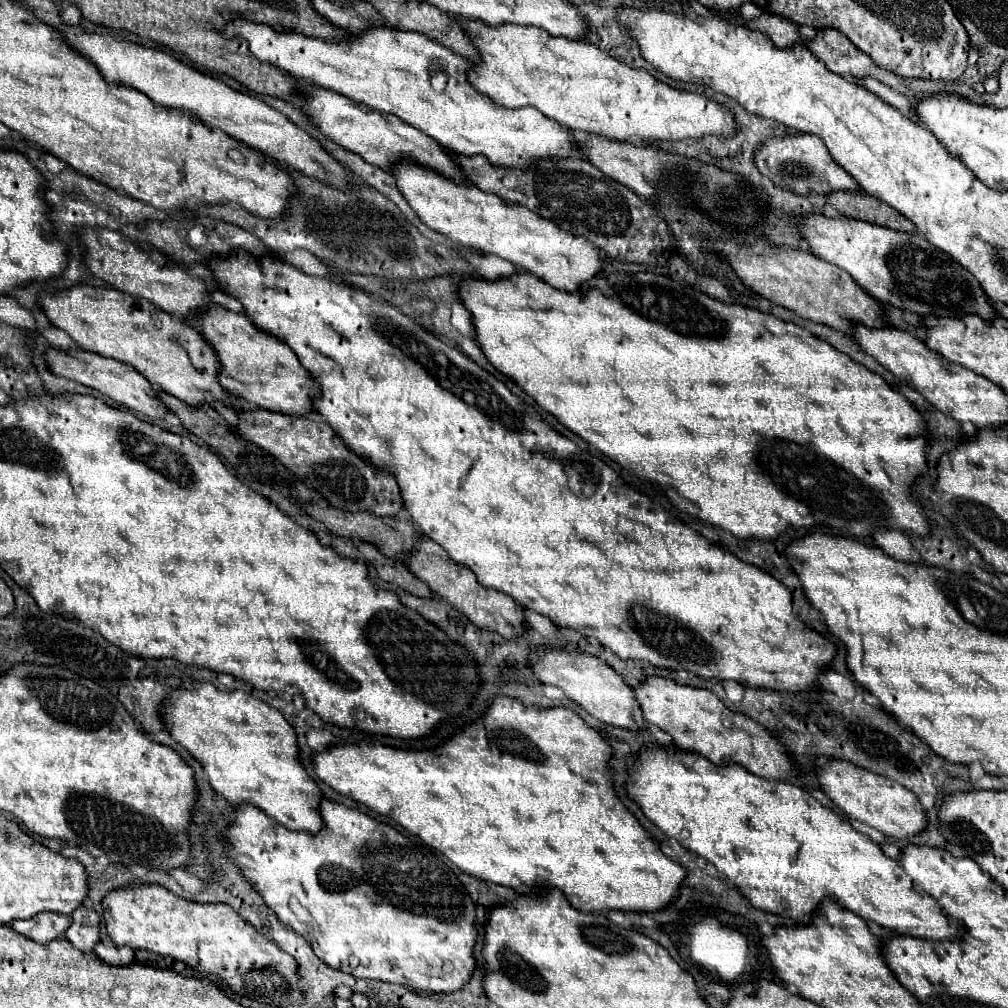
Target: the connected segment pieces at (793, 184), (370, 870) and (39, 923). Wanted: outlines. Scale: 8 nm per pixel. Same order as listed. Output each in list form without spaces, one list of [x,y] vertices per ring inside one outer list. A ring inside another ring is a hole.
[[[789,134],[785,138],[775,136],[765,140],[757,150],[755,150],[755,166],[763,176],[767,176],[775,186],[809,196],[809,194],[831,194],[833,190],[859,190],[855,180],[839,168],[831,156],[827,156],[827,148],[823,140],[819,140],[813,134]],[[827,158],[829,158],[829,170],[827,170]]]
[[[321,800],[321,802],[325,802],[325,826],[321,828],[319,834],[291,832],[291,830],[283,828],[281,824],[277,824],[275,820],[271,820],[269,816],[265,816],[259,808],[255,808],[251,804],[239,804],[235,808],[235,820],[221,836],[221,840],[225,844],[225,852],[235,862],[235,866],[239,866],[243,878],[263,898],[267,908],[275,912],[279,922],[283,922],[285,926],[295,930],[299,936],[303,936],[311,944],[315,954],[333,970],[341,970],[355,978],[371,978],[371,980],[401,984],[401,986],[413,988],[417,992],[455,992],[455,990],[463,988],[471,976],[471,970],[475,968],[475,958],[473,958],[473,944],[475,944],[475,936],[477,936],[475,904],[469,898],[469,894],[465,892],[463,884],[453,874],[453,870],[449,868],[447,860],[433,848],[427,848],[423,842],[417,844],[415,840],[403,836],[393,826],[379,822],[375,818],[369,818],[367,814],[363,814],[355,808],[347,808],[347,806],[331,802],[331,800]]]
[[[33,916],[31,920],[13,920],[11,928],[23,936],[29,936],[31,940],[39,944],[49,944],[55,938],[63,936],[67,928],[71,926],[71,916]]]

